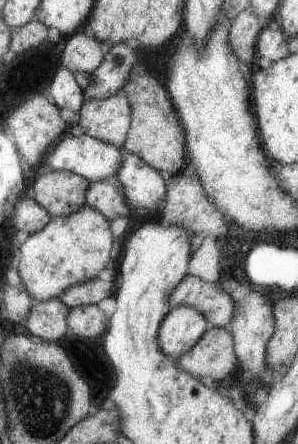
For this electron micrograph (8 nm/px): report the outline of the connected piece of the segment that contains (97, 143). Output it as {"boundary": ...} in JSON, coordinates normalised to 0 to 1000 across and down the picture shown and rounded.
{"boundary":[[[228,295],[151,347],[151,360],[144,360],[138,378],[124,383],[124,392],[141,394],[178,383],[232,385],[302,410],[339,410],[339,405],[393,392],[393,383],[406,378],[413,340],[406,331],[386,329],[386,324],[366,324],[285,302],[242,304]]]}

